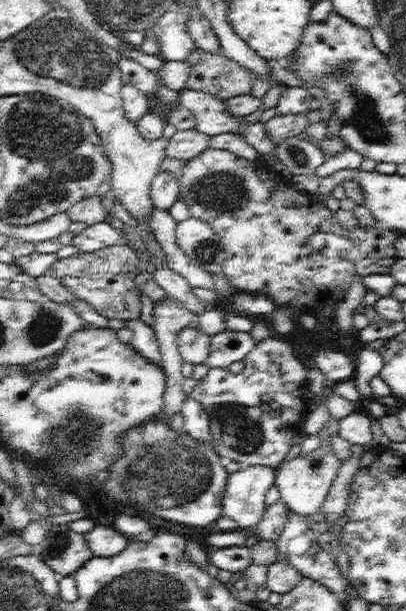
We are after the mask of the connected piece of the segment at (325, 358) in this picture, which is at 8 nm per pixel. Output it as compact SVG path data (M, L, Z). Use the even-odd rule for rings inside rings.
M321 349L317 353L317 362L326 375L328 385L348 381L357 375L357 360L343 352Z

